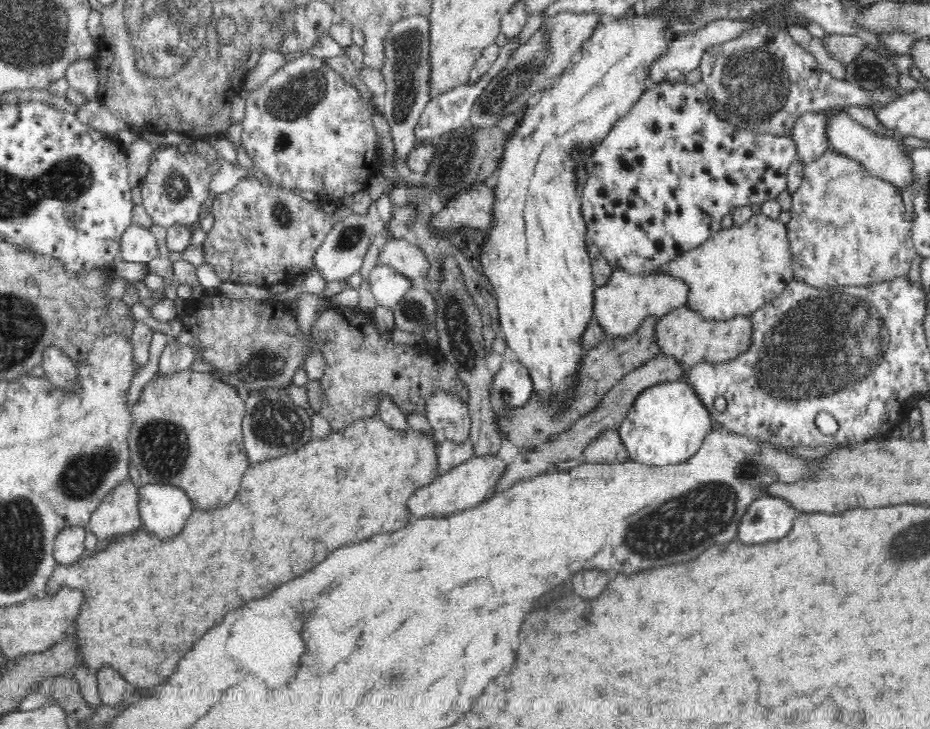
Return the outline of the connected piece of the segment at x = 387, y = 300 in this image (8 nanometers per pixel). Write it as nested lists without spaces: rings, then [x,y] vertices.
[[[380,262],[370,272],[370,288],[376,297],[376,302],[389,309],[392,309],[405,295],[408,287],[412,284],[394,268],[380,264]]]

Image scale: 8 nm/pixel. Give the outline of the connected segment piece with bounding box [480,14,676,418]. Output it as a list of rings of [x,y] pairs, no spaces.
[[[640,14],[638,18],[632,18],[631,20],[614,19],[607,24],[598,24],[592,34],[583,42],[578,55],[569,67],[563,71],[560,78],[548,89],[542,91],[540,101],[535,106],[526,108],[524,119],[520,122],[520,128],[512,132],[512,138],[506,144],[506,152],[504,152],[500,164],[498,164],[498,197],[496,198],[495,207],[497,225],[494,231],[485,238],[480,262],[488,281],[496,291],[501,330],[506,336],[508,354],[518,359],[527,368],[532,379],[534,396],[539,397],[539,400],[547,405],[548,411],[553,413],[553,418],[562,416],[563,411],[568,407],[570,398],[572,398],[572,392],[579,385],[580,364],[582,364],[582,358],[584,358],[586,351],[584,350],[583,338],[588,324],[594,317],[594,290],[596,287],[593,267],[587,249],[589,243],[587,226],[581,210],[581,202],[575,189],[575,176],[571,171],[573,162],[569,159],[569,150],[572,146],[578,145],[592,145],[596,148],[597,144],[610,132],[614,123],[630,110],[630,107],[646,90],[648,86],[646,84],[647,80],[645,80],[646,67],[667,49],[667,46],[674,38],[676,36],[672,30],[665,26],[663,18],[650,18],[646,14]]]

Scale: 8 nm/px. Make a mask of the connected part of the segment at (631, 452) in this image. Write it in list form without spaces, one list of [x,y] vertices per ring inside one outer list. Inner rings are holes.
[[[676,380],[651,386],[640,393],[618,429],[628,458],[647,465],[662,466],[675,465],[690,458],[714,425],[712,415],[694,385],[686,380]]]

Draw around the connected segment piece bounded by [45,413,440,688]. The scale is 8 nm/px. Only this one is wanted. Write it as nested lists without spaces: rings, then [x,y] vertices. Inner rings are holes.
[[[377,413],[362,418],[357,418],[354,422],[347,424],[341,431],[331,430],[326,438],[320,440],[309,440],[306,444],[297,448],[290,454],[260,462],[250,463],[246,474],[241,482],[241,490],[228,503],[218,506],[215,509],[193,510],[184,523],[183,529],[171,536],[170,538],[160,538],[154,533],[146,532],[143,529],[127,533],[119,536],[117,541],[111,542],[105,549],[101,551],[93,551],[84,555],[80,561],[63,565],[57,563],[56,568],[50,580],[48,580],[47,590],[50,594],[55,593],[63,584],[69,587],[80,587],[84,591],[84,604],[80,614],[76,616],[73,623],[75,632],[78,633],[78,652],[80,661],[86,664],[86,667],[96,670],[100,665],[114,666],[130,684],[134,686],[156,686],[156,684],[164,684],[166,678],[170,674],[176,672],[178,662],[188,654],[188,650],[192,650],[194,642],[200,640],[210,628],[214,628],[216,624],[220,624],[224,620],[224,616],[236,608],[242,606],[246,600],[254,600],[260,596],[266,596],[268,590],[274,590],[274,586],[280,586],[286,580],[292,580],[298,574],[304,574],[306,570],[310,570],[312,566],[316,566],[322,558],[326,558],[332,550],[350,544],[350,542],[358,542],[364,540],[380,530],[396,530],[406,526],[406,520],[413,518],[411,516],[408,500],[418,488],[427,486],[433,482],[439,475],[440,463],[438,462],[438,447],[430,434],[418,432],[408,426],[408,428],[394,429],[388,425],[384,419]],[[162,634],[182,634],[178,636],[178,644],[172,642],[172,636],[162,636]],[[140,650],[174,650],[180,652],[180,658],[168,658],[172,654],[166,654],[164,660],[158,660],[158,652],[140,652]]]

